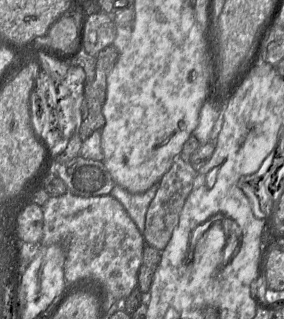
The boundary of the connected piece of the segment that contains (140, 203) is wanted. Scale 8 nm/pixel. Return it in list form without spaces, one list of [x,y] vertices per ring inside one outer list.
[[[156,183],[144,193],[133,194],[123,187],[115,185],[109,195],[121,203],[129,217],[136,224],[139,232],[143,234],[145,230],[146,213],[158,188],[159,183]]]

